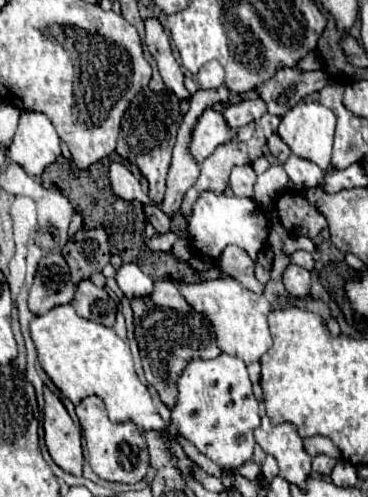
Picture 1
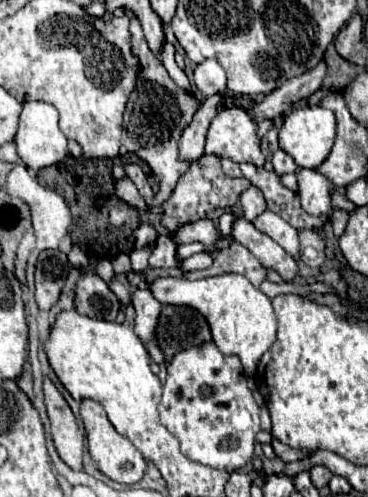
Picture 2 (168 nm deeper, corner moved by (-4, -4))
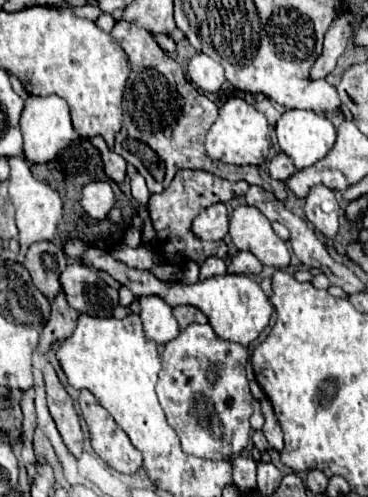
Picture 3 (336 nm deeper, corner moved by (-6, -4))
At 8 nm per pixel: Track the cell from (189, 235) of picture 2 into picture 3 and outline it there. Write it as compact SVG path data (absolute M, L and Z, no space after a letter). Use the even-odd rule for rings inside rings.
M215 203L207 207L195 217L195 223L193 223L195 235L199 235L199 239L205 239L205 241L223 239L227 235L227 227L229 227L229 217L227 217L225 203Z

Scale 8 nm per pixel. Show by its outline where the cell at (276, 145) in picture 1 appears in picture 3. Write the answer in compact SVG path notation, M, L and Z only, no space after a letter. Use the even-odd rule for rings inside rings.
M279 153L277 157L271 159L269 163L269 173L273 179L279 179L279 181L287 181L293 173L295 173L295 165L291 163L291 159L283 153Z

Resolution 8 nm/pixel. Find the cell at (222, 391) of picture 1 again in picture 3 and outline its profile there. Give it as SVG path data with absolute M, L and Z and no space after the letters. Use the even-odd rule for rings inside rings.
M191 323L173 341L165 345L157 395L167 415L167 421L171 423L171 427L175 427L181 439L183 451L203 459L219 461L219 459L231 459L233 455L245 449L251 433L249 417L253 413L251 405L253 397L249 391L249 381L245 377L245 365L247 365L247 349L239 343L217 337L209 323Z

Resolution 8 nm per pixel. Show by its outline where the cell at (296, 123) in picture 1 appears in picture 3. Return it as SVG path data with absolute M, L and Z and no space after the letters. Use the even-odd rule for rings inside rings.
M287 109L279 117L279 121L275 125L275 133L277 133L281 151L293 161L293 165L297 169L305 169L305 167L311 167L313 163L321 161L335 143L335 129L333 129L331 121L325 115L317 115L317 113L305 111L305 109Z

